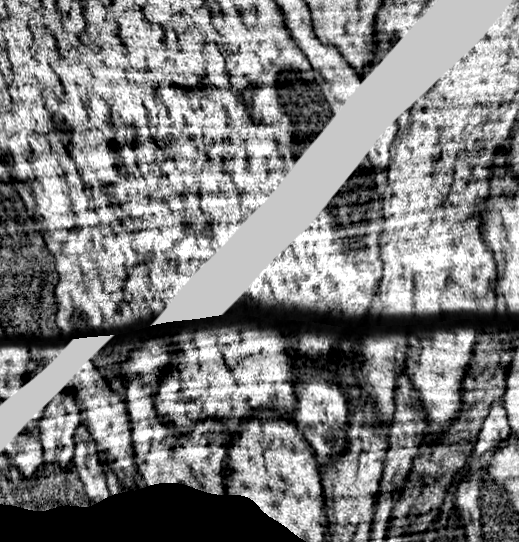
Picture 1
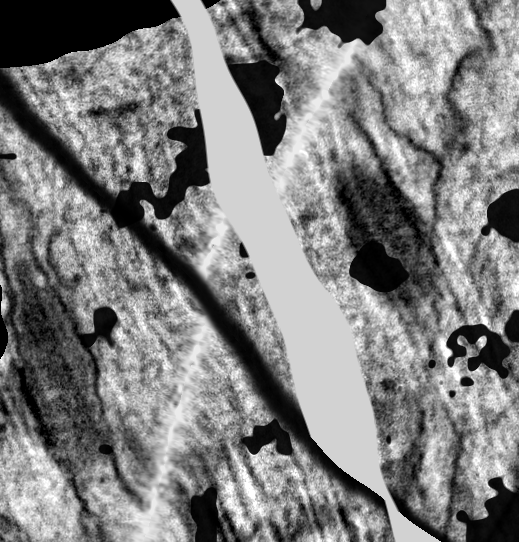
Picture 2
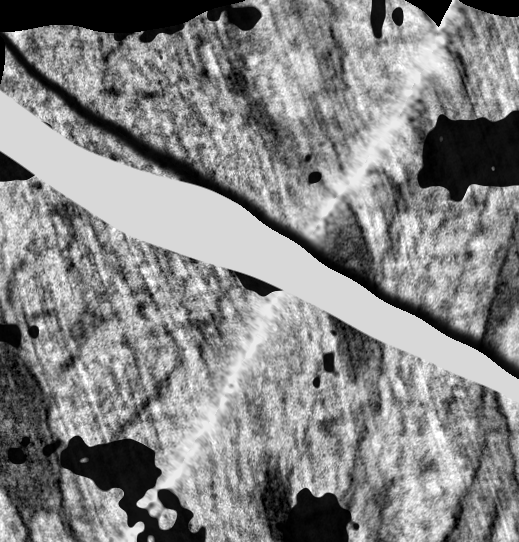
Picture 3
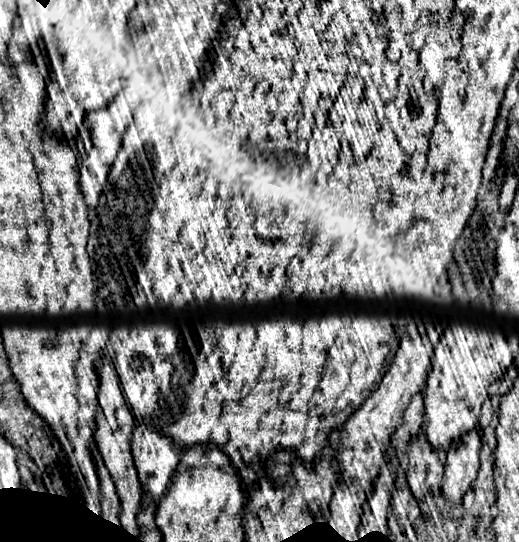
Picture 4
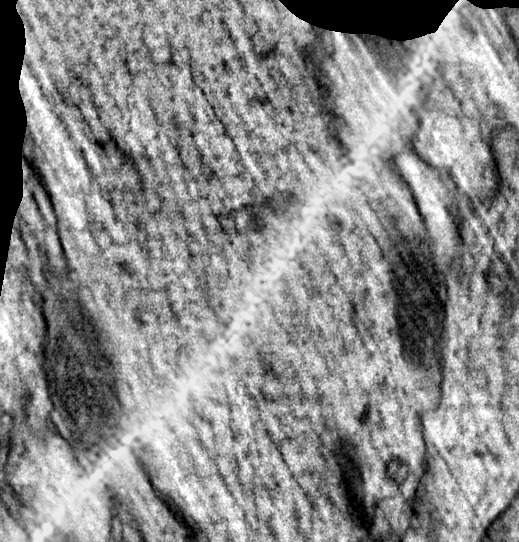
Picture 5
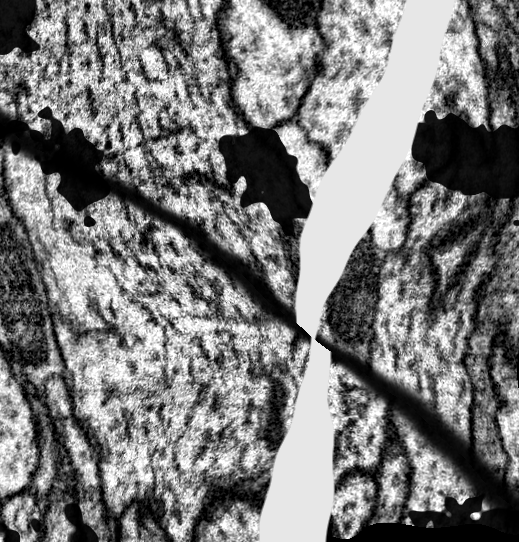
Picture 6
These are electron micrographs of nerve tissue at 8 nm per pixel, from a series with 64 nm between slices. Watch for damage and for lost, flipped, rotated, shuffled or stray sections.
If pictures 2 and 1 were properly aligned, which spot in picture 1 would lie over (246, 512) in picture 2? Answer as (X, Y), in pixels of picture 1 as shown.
(189, 410)

